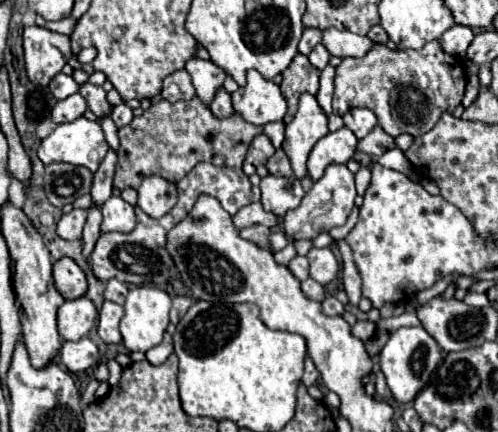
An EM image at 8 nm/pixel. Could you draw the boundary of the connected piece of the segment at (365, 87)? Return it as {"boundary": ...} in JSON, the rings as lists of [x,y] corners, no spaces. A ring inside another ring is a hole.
{"boundary":[[[438,40],[428,42],[420,50],[390,50],[388,46],[376,44],[364,58],[344,58],[340,66],[336,68],[336,90],[334,90],[334,114],[344,116],[348,110],[364,106],[370,108],[378,124],[390,134],[390,136],[400,136],[400,134],[412,134],[420,136],[428,130],[434,128],[434,124],[440,120],[442,112],[454,112],[454,108],[462,102],[464,96],[464,86],[466,86],[466,70],[464,70],[464,60],[458,56],[446,54]]]}

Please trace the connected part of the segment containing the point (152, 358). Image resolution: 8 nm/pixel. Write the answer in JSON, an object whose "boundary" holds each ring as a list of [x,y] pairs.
{"boundary":[[[166,332],[164,334],[164,340],[158,344],[158,346],[154,346],[154,348],[150,348],[148,352],[146,352],[146,358],[148,358],[148,362],[150,364],[154,364],[154,366],[158,366],[158,364],[162,364],[162,362],[166,362],[166,358],[172,354],[172,336]]]}

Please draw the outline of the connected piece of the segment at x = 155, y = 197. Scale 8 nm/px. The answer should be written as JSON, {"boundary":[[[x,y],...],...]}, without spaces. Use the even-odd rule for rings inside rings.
{"boundary":[[[160,176],[144,178],[138,188],[138,208],[142,208],[152,218],[162,218],[164,214],[168,214],[176,204],[176,198],[176,184]]]}

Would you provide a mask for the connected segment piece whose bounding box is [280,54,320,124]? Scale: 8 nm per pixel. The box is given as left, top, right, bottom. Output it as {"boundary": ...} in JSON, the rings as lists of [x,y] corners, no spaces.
{"boundary":[[[296,54],[296,58],[292,60],[292,64],[288,66],[288,70],[284,70],[282,74],[282,94],[288,102],[288,112],[284,116],[284,124],[292,122],[296,110],[298,110],[298,98],[304,92],[316,94],[318,92],[318,76],[320,72],[308,62],[308,58],[304,54]]]}

